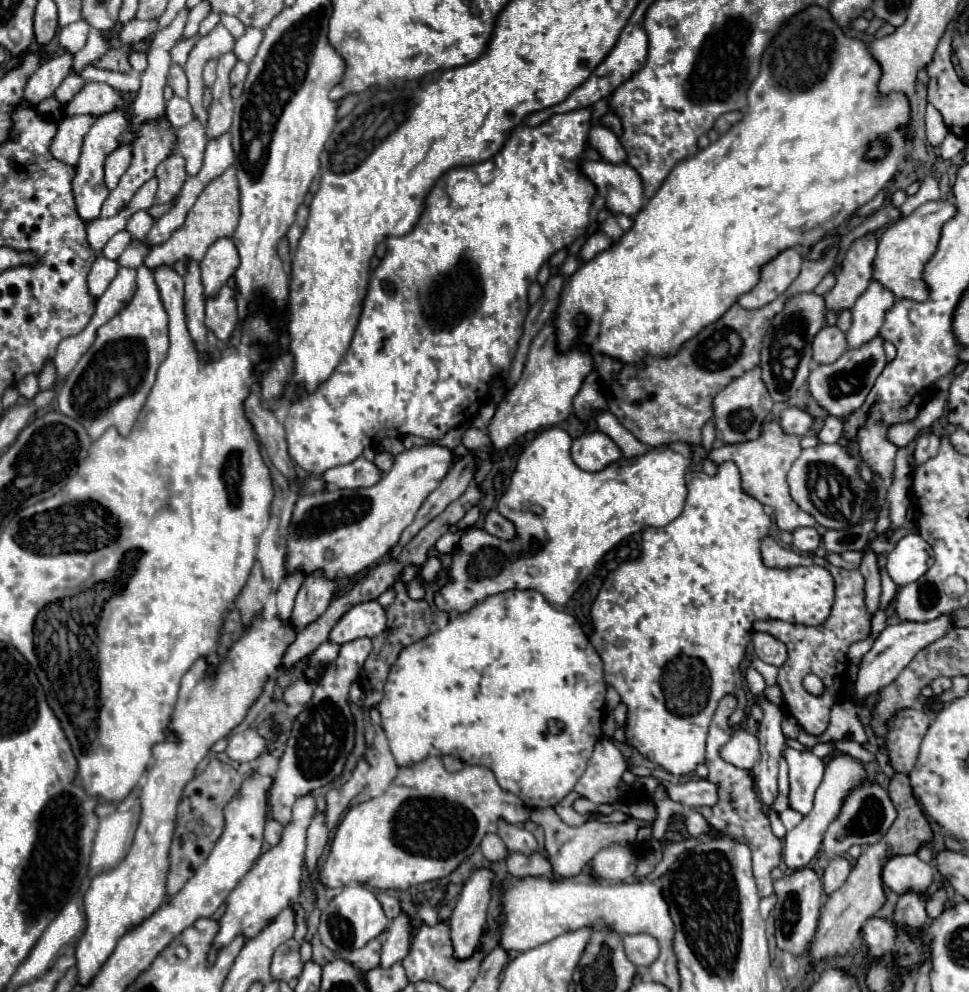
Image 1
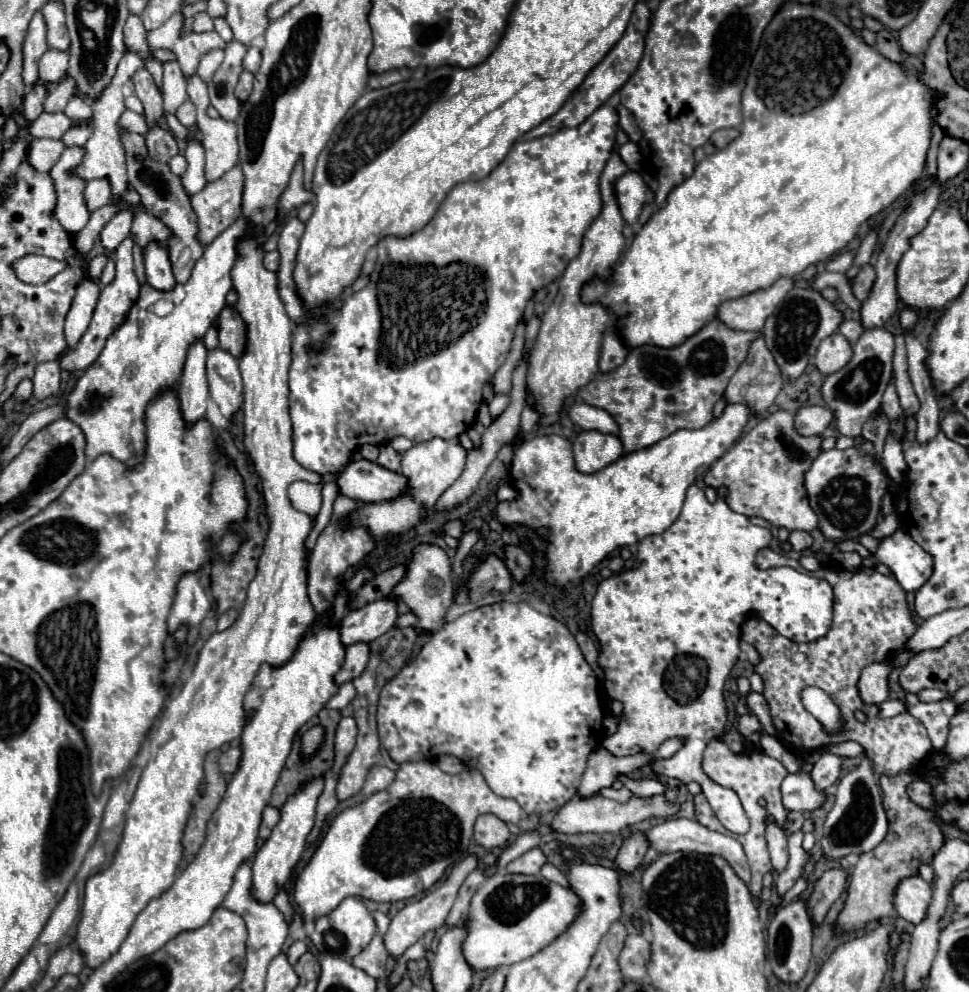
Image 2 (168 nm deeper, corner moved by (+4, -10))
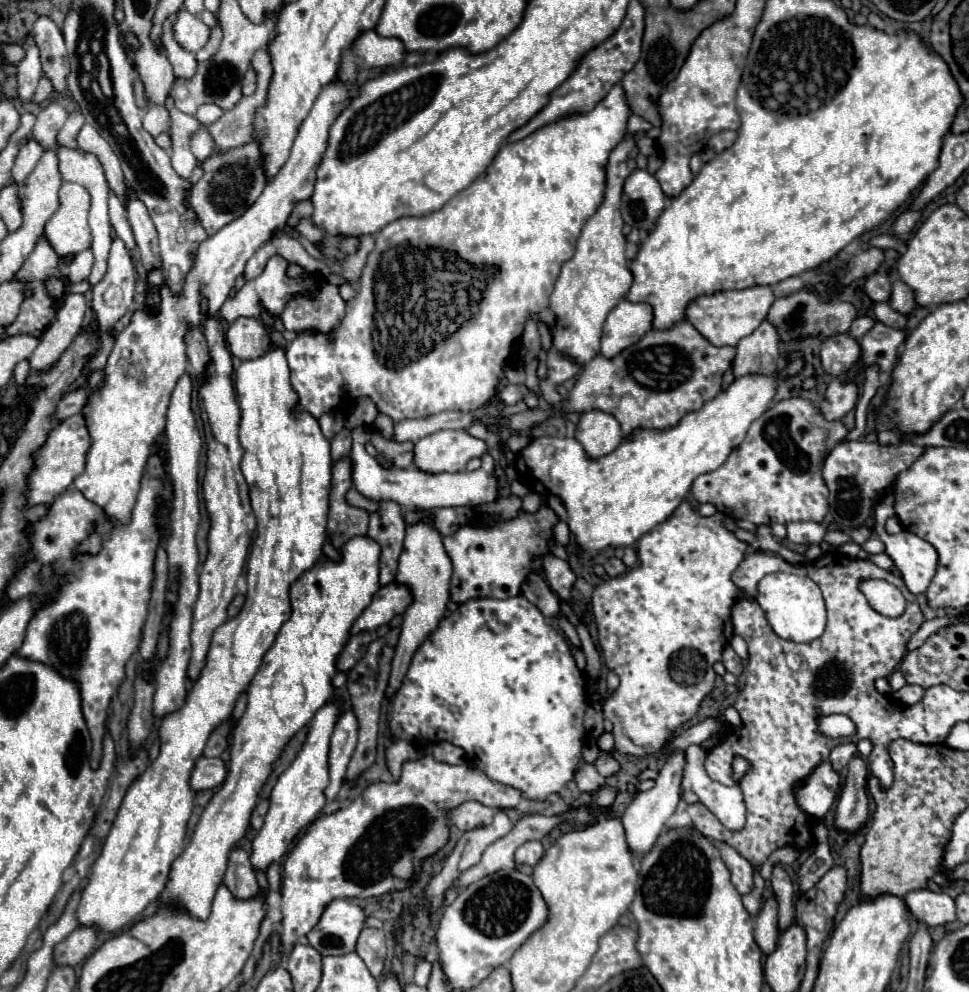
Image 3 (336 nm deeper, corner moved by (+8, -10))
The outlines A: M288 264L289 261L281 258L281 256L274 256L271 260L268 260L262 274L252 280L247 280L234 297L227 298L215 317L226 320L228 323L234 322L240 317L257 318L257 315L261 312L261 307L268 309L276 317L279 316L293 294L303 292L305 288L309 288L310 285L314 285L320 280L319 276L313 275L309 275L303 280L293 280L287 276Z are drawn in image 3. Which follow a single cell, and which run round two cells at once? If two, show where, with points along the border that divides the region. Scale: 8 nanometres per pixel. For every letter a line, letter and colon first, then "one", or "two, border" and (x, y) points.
A: one

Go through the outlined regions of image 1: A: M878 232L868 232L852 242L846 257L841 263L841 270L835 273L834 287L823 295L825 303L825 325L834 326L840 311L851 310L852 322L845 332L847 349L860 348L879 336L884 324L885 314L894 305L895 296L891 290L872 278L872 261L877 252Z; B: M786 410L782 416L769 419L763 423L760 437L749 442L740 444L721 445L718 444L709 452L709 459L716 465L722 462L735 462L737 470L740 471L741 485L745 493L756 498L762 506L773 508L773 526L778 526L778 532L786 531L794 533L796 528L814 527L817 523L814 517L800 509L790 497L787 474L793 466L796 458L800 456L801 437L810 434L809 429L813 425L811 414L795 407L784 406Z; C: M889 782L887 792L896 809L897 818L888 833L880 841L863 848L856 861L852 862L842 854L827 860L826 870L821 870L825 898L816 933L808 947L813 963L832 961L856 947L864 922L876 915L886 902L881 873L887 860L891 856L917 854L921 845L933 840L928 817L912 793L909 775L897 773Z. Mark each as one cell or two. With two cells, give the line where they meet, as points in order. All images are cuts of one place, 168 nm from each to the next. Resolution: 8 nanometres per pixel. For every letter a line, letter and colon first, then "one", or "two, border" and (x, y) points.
A: two, border (872, 278), (865, 290), (855, 300), (851, 309)
B: two, border (777, 418), (779, 427), (785, 433), (795, 434), (800, 437)
C: two, border (853, 862), (843, 884), (825, 896)

